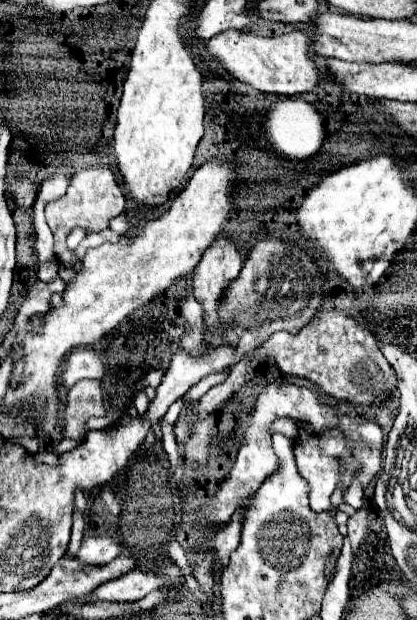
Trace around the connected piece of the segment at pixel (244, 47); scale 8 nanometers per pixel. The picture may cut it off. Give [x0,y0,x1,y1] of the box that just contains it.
[205,29,319,97]

